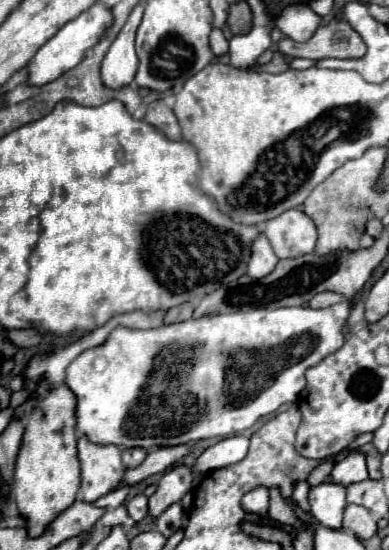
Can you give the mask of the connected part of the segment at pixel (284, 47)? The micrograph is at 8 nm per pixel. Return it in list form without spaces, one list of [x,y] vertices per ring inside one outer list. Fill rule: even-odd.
[[[332,19],[328,25],[318,27],[314,37],[306,43],[296,43],[284,37],[276,41],[272,49],[288,57],[304,57],[312,61],[326,59],[326,57],[358,59],[364,57],[366,53],[366,45],[362,37],[344,19]]]

